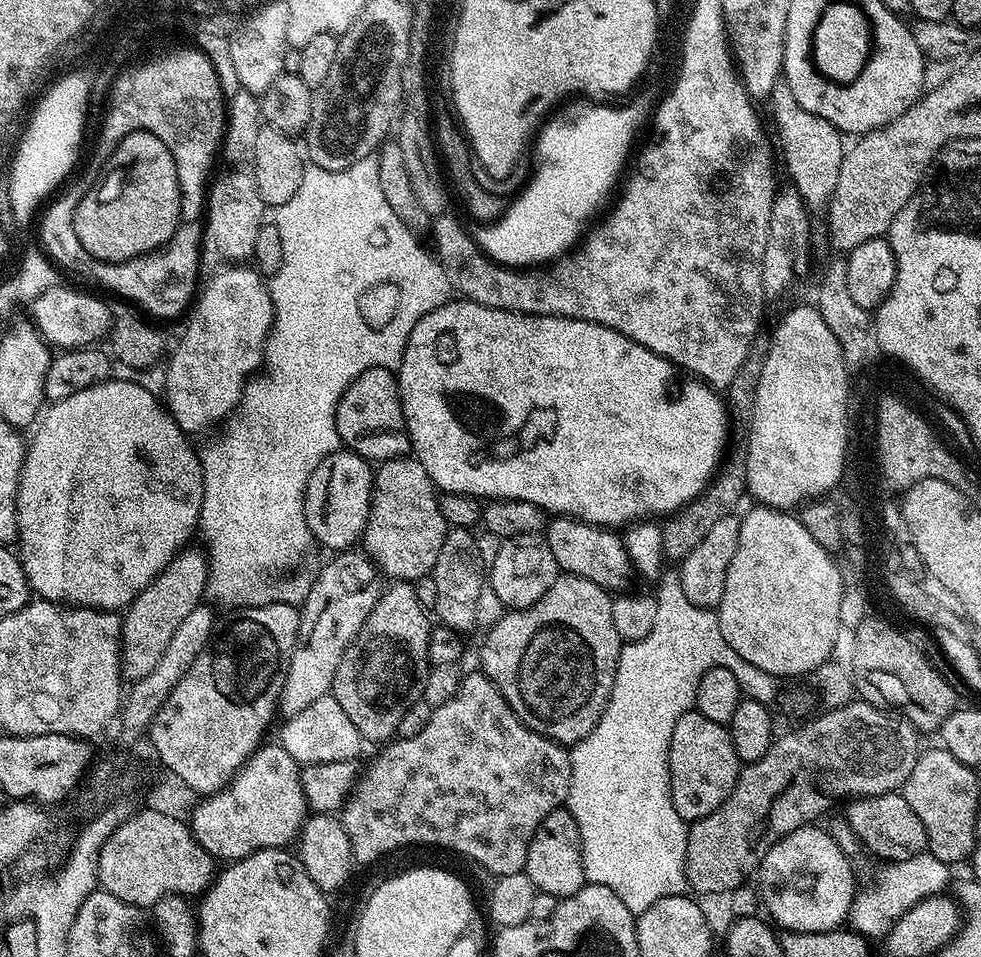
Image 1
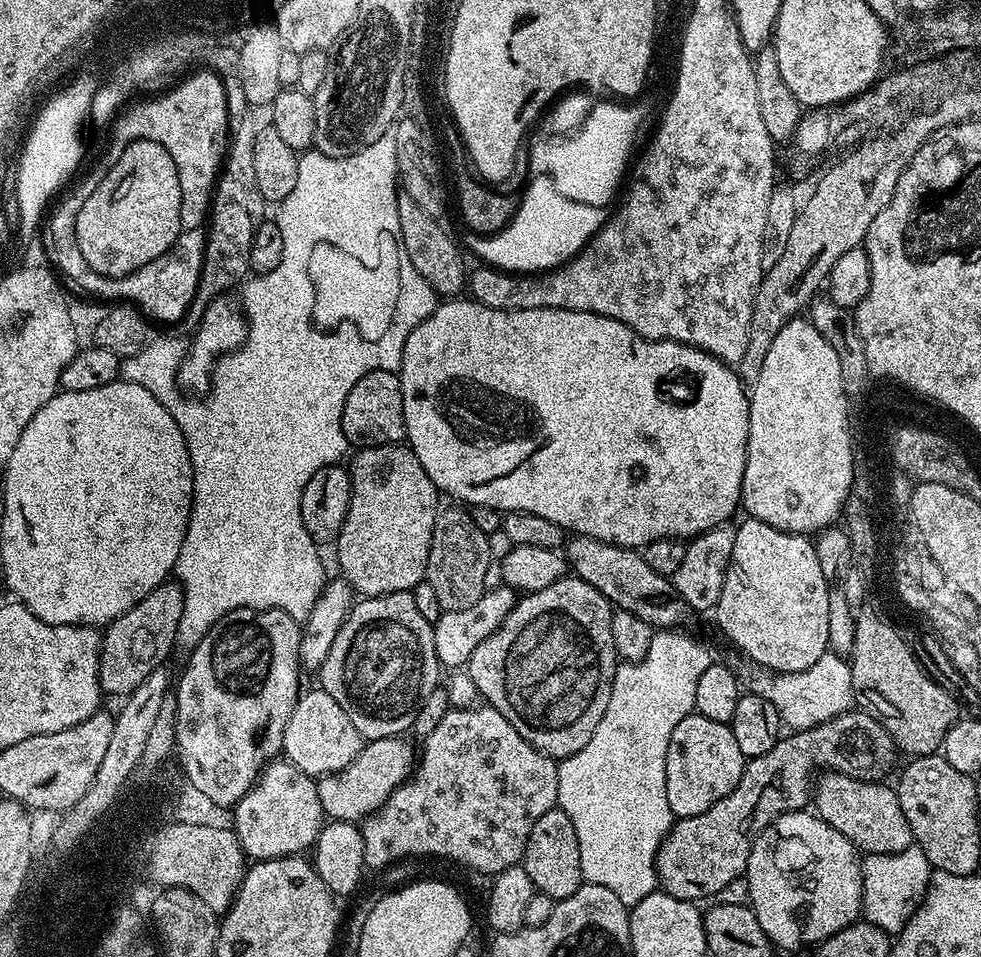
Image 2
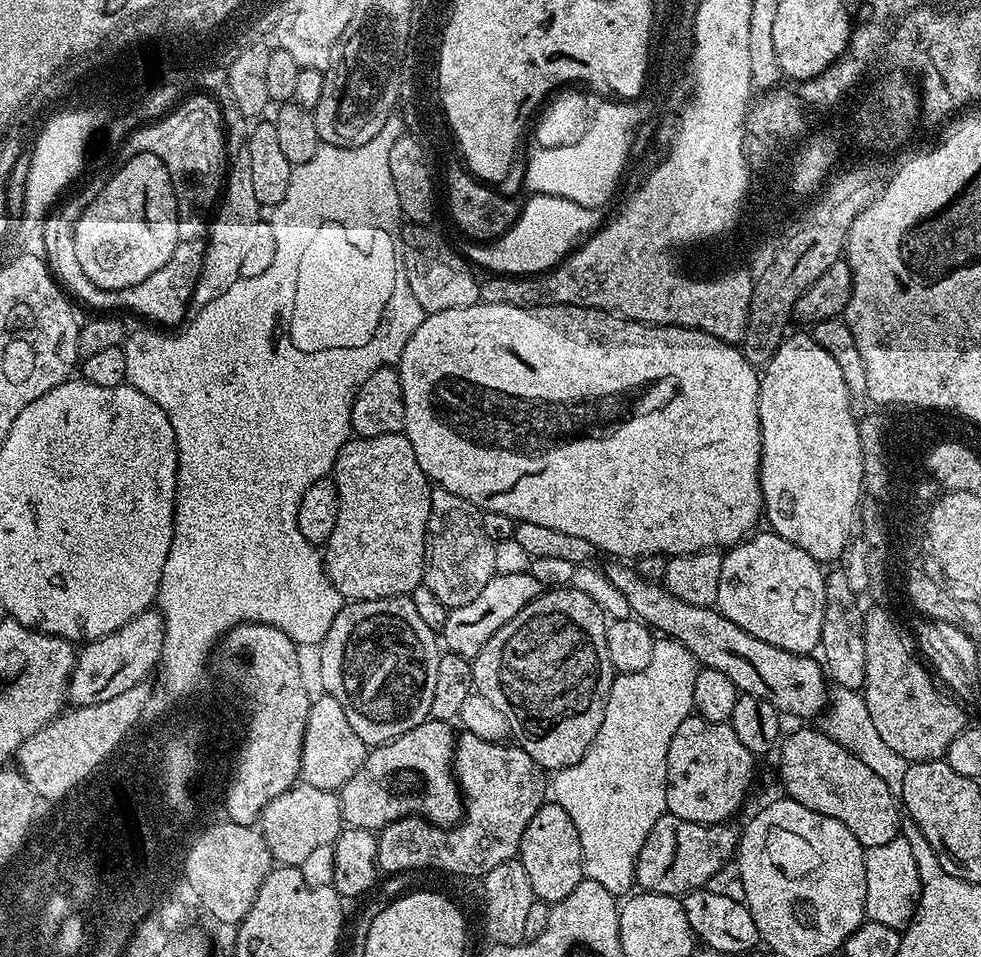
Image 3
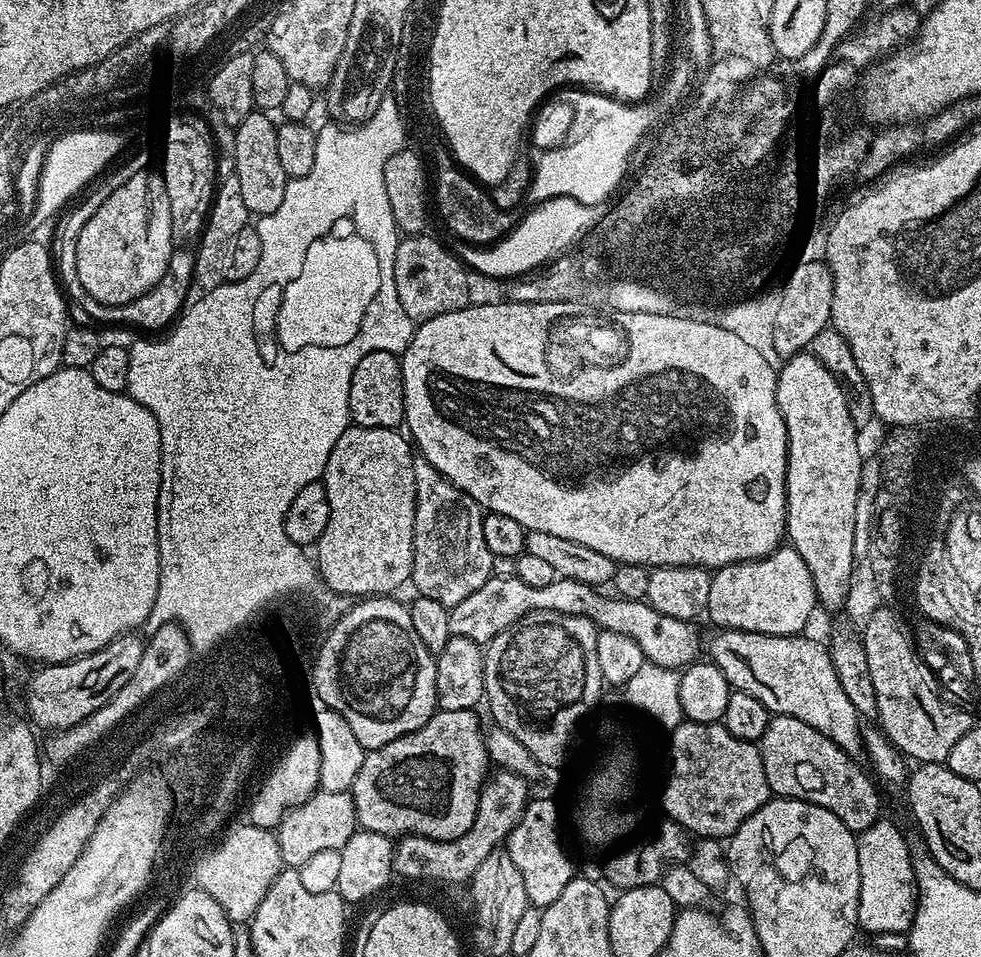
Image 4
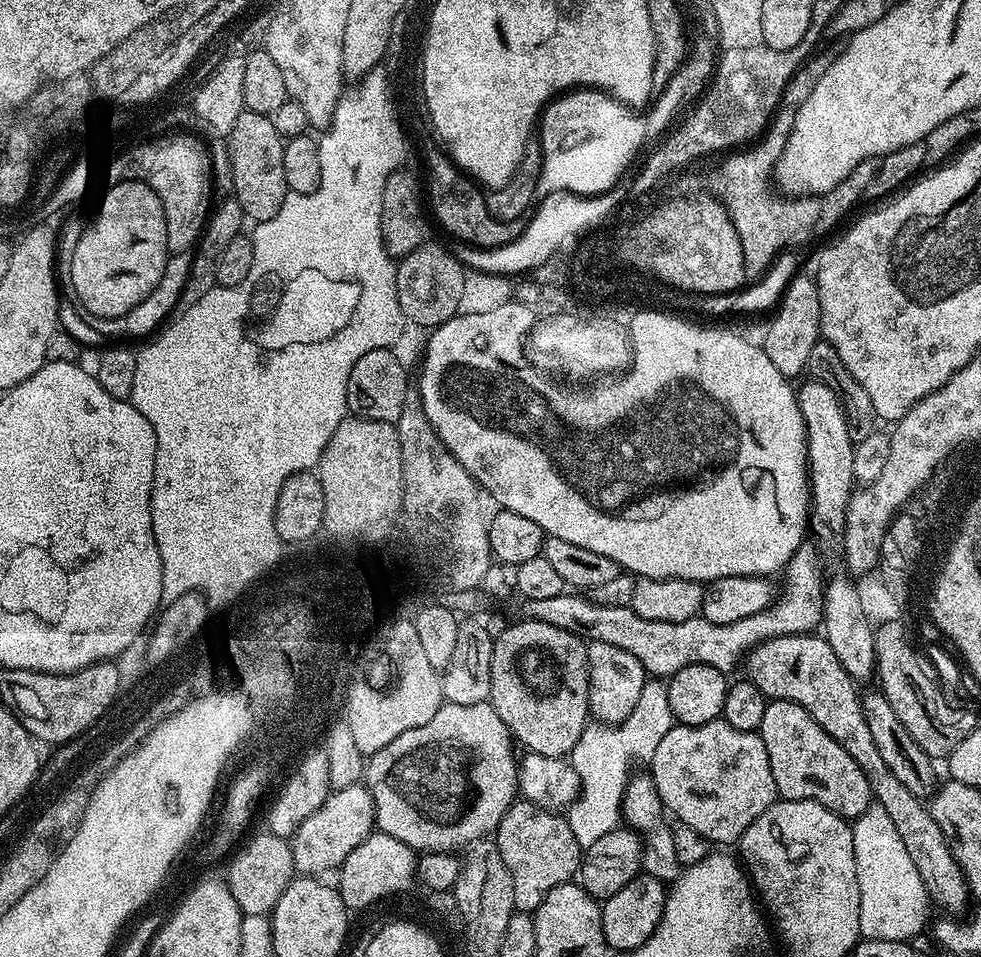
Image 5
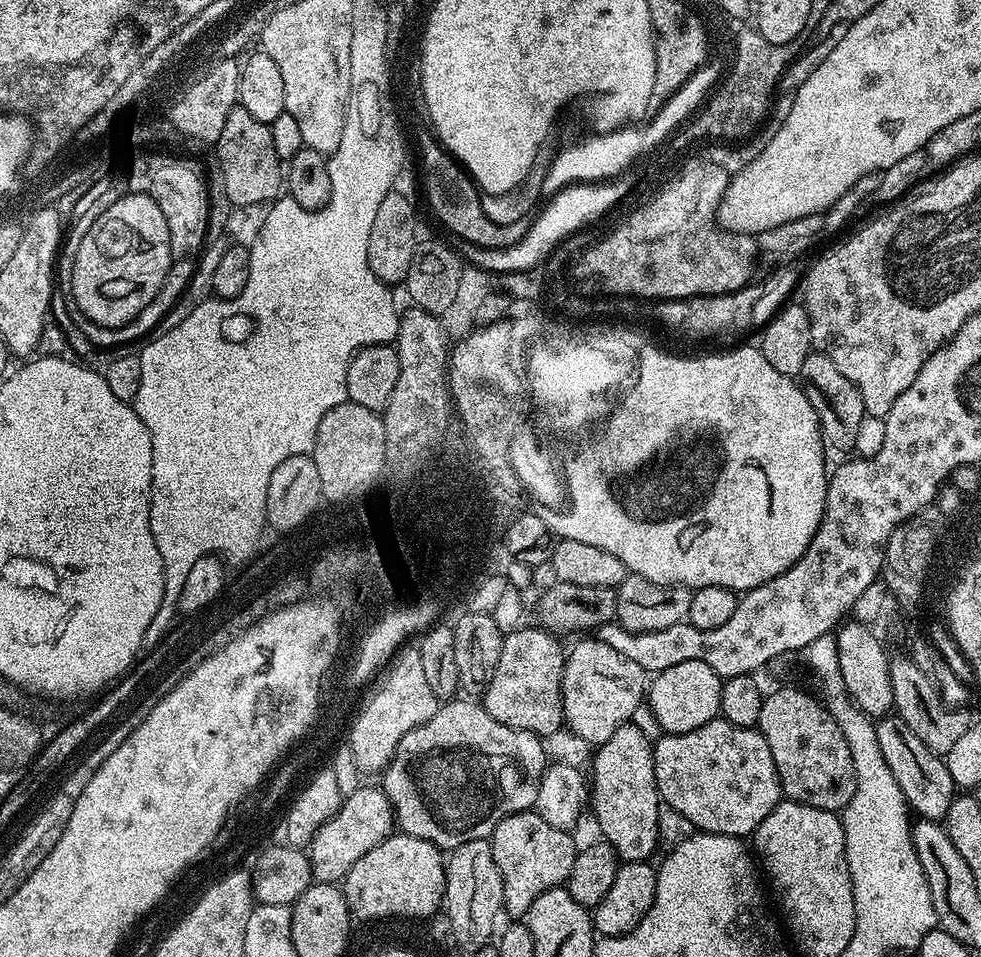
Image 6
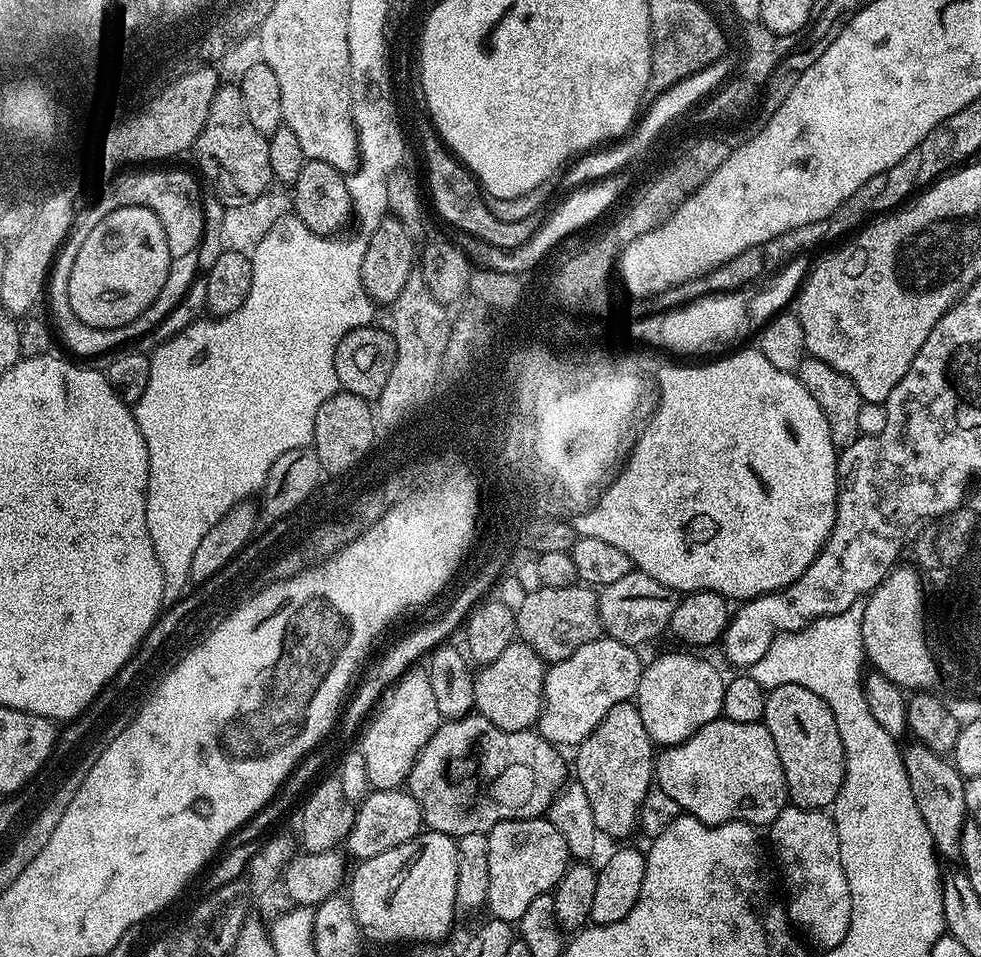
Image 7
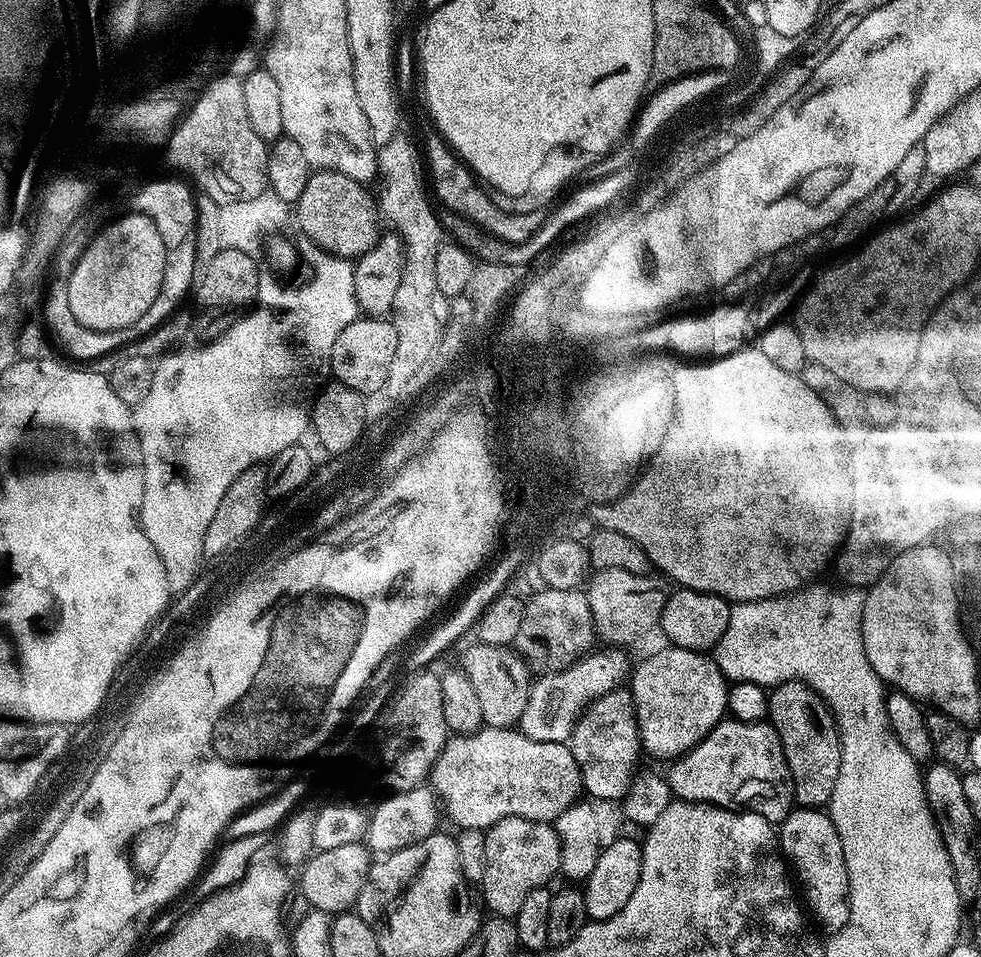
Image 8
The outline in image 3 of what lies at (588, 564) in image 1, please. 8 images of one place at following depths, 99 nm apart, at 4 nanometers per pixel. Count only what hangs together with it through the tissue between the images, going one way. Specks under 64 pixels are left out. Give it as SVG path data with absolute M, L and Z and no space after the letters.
M612 562L608 568L608 580L613 590L620 592L621 598L628 603L632 611L629 613L667 639L686 646L686 650L694 654L697 665L722 670L722 674L726 674L743 695L760 696L782 714L788 715L789 712L792 716L816 718L825 711L830 684L819 659L770 646L770 642L762 642L762 638L746 634L742 626L734 626L734 622L730 622L730 618L723 616L715 607L690 606L690 602L674 598L663 583L649 584L646 578L636 573L635 567L628 565L627 568L624 564L627 563Z

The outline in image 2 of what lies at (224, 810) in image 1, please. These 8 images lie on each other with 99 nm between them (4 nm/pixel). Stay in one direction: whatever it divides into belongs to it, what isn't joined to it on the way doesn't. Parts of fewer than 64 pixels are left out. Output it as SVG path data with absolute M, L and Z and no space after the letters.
M284 758L265 764L252 789L234 805L231 813L231 829L245 857L252 862L307 853L326 823L322 802L318 802L316 780Z

